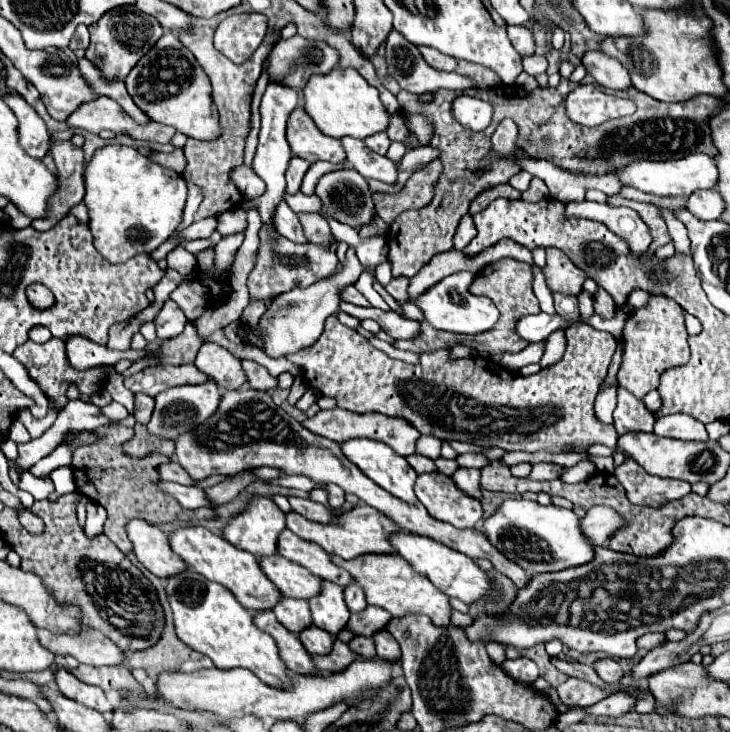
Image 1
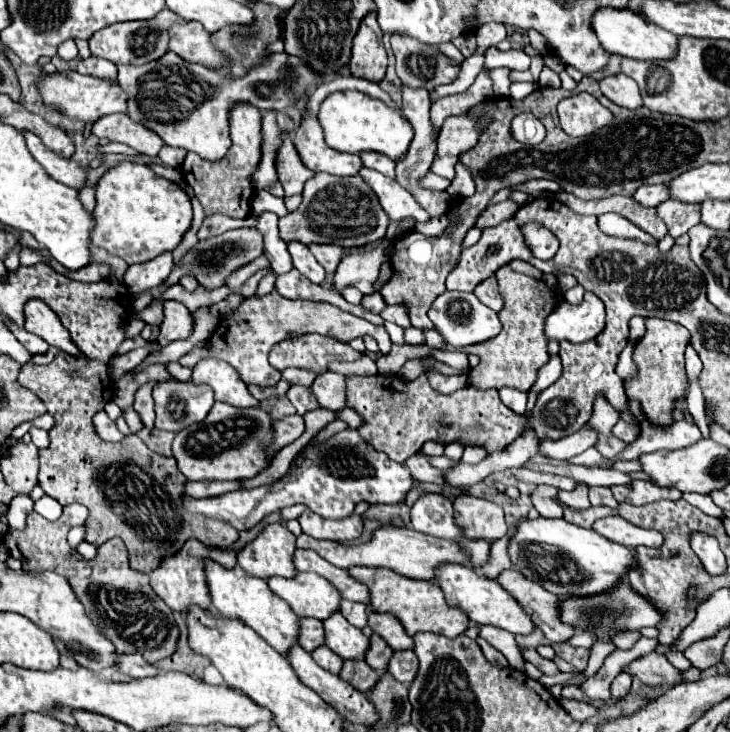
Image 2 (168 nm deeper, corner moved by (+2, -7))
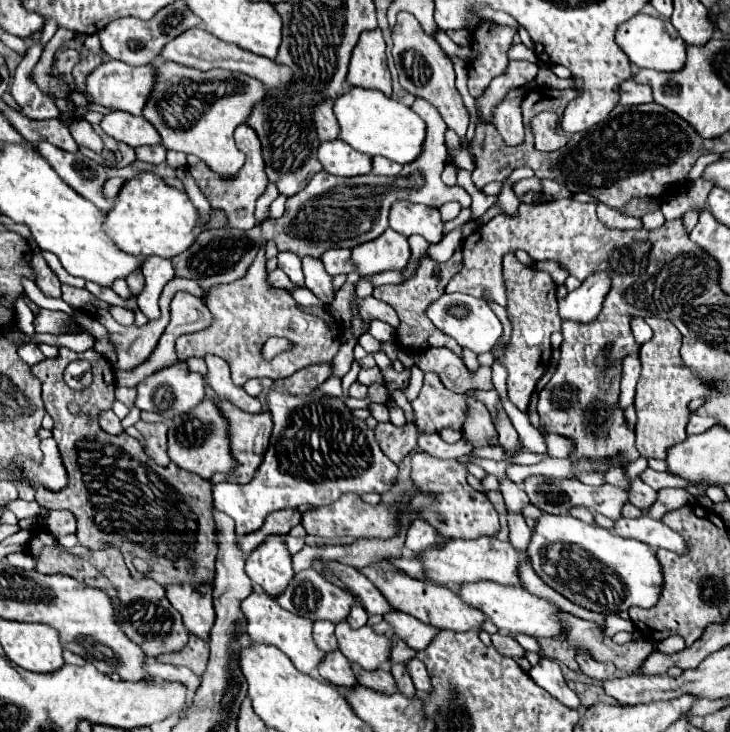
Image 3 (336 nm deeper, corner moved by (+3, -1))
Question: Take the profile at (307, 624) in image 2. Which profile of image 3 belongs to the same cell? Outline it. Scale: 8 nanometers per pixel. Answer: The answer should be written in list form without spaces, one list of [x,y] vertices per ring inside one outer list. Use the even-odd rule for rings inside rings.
[[[314,621],[314,643],[318,645],[318,649],[322,651],[336,651],[338,643],[334,637],[334,625],[330,621]]]

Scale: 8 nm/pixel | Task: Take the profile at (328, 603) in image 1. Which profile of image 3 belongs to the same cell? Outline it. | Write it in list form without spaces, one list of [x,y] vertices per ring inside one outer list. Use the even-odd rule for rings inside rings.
[[[348,621],[336,625],[338,649],[350,663],[358,663],[364,669],[388,667],[390,641],[384,635],[376,635],[372,627],[364,625],[360,629],[350,629]]]

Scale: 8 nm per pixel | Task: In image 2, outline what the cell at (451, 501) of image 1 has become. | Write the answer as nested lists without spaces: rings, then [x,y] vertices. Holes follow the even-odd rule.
[[[427,493],[417,499],[417,503],[411,507],[411,527],[431,537],[463,537],[453,519],[453,501],[441,493]]]

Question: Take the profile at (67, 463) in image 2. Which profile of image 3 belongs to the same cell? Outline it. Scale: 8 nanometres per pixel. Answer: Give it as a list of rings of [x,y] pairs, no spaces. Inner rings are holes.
[[[58,347],[56,359],[44,359],[42,363],[32,365],[32,371],[42,383],[44,407],[46,407],[48,415],[54,419],[52,435],[58,443],[60,457],[64,461],[68,481],[70,481],[70,485],[66,485],[66,489],[60,489],[58,493],[54,493],[52,489],[46,489],[46,487],[38,487],[36,501],[40,505],[50,507],[52,511],[54,509],[70,509],[78,521],[76,535],[78,535],[80,545],[84,545],[88,549],[102,549],[106,545],[114,545],[122,551],[128,567],[132,565],[134,557],[144,559],[148,563],[150,571],[148,573],[138,571],[138,577],[142,577],[142,575],[152,577],[162,587],[170,585],[170,583],[184,583],[184,581],[188,581],[188,583],[210,581],[214,577],[214,561],[216,561],[216,553],[218,553],[218,531],[216,531],[216,521],[214,521],[212,483],[194,473],[180,469],[174,463],[170,463],[168,467],[160,467],[144,453],[138,439],[128,437],[126,433],[108,435],[98,427],[98,421],[96,421],[98,413],[102,409],[110,409],[110,405],[114,401],[116,381],[112,381],[114,369],[112,369],[110,361],[104,359],[104,355],[96,353],[94,349],[88,349],[84,353],[74,353],[68,347]],[[76,359],[86,359],[92,365],[94,379],[92,379],[92,385],[84,391],[70,389],[62,379],[66,365]],[[70,403],[80,405],[78,415],[72,415],[68,411]]]

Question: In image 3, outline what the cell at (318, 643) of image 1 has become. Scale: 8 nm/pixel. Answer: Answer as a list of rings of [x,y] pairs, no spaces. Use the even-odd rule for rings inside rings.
[[[340,651],[324,655],[322,665],[318,665],[318,675],[340,687],[356,685],[356,677],[350,669],[350,661]]]

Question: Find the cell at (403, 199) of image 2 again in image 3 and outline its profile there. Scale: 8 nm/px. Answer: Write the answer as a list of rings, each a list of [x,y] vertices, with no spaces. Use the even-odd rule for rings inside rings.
[[[402,199],[394,201],[390,209],[390,227],[406,237],[420,233],[430,243],[438,243],[442,239],[442,221],[438,209],[414,205]]]

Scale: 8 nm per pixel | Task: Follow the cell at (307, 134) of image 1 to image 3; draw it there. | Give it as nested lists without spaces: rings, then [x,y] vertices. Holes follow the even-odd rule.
[[[322,141],[318,145],[318,161],[322,163],[324,171],[340,177],[354,177],[370,173],[372,159],[364,153],[354,151],[344,141]]]

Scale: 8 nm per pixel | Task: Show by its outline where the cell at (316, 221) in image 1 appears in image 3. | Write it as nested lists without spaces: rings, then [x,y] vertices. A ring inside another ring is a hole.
[[[328,249],[322,255],[322,263],[326,267],[326,273],[336,275],[336,273],[350,273],[354,271],[354,265],[350,261],[350,251],[348,249]]]

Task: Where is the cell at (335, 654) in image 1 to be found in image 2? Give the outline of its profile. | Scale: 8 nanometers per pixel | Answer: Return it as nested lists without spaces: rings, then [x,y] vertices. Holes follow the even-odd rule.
[[[345,661],[339,677],[343,677],[343,681],[351,683],[353,687],[357,687],[363,693],[371,691],[371,687],[375,687],[375,683],[379,681],[379,675],[365,661],[361,661],[361,663]]]

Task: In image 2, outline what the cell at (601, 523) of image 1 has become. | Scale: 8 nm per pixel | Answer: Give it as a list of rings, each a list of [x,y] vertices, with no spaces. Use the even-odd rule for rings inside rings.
[[[611,515],[611,517],[603,517],[599,519],[593,529],[597,533],[601,533],[603,537],[615,541],[615,543],[621,543],[625,547],[639,547],[639,545],[645,545],[645,547],[661,547],[663,545],[663,535],[659,531],[653,531],[653,529],[643,529],[643,527],[637,527],[629,521],[625,521],[623,517],[619,515]]]

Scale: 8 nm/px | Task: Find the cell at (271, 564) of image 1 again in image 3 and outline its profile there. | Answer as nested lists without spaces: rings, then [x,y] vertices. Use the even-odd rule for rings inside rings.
[[[306,569],[294,575],[294,579],[290,581],[290,585],[276,597],[276,603],[284,609],[288,609],[294,615],[300,617],[308,617],[312,621],[316,619],[326,619],[332,623],[338,623],[342,619],[346,619],[350,607],[354,605],[354,597],[350,591],[346,589],[338,589],[334,583],[324,581],[324,577],[316,571],[316,569]]]

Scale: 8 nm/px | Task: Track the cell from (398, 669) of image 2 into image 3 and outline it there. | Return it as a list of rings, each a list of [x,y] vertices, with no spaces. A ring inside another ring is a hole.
[[[412,657],[410,661],[406,661],[406,671],[410,671],[414,687],[418,691],[430,691],[430,677],[428,677],[426,665],[422,665],[422,661],[418,661],[418,657]]]

